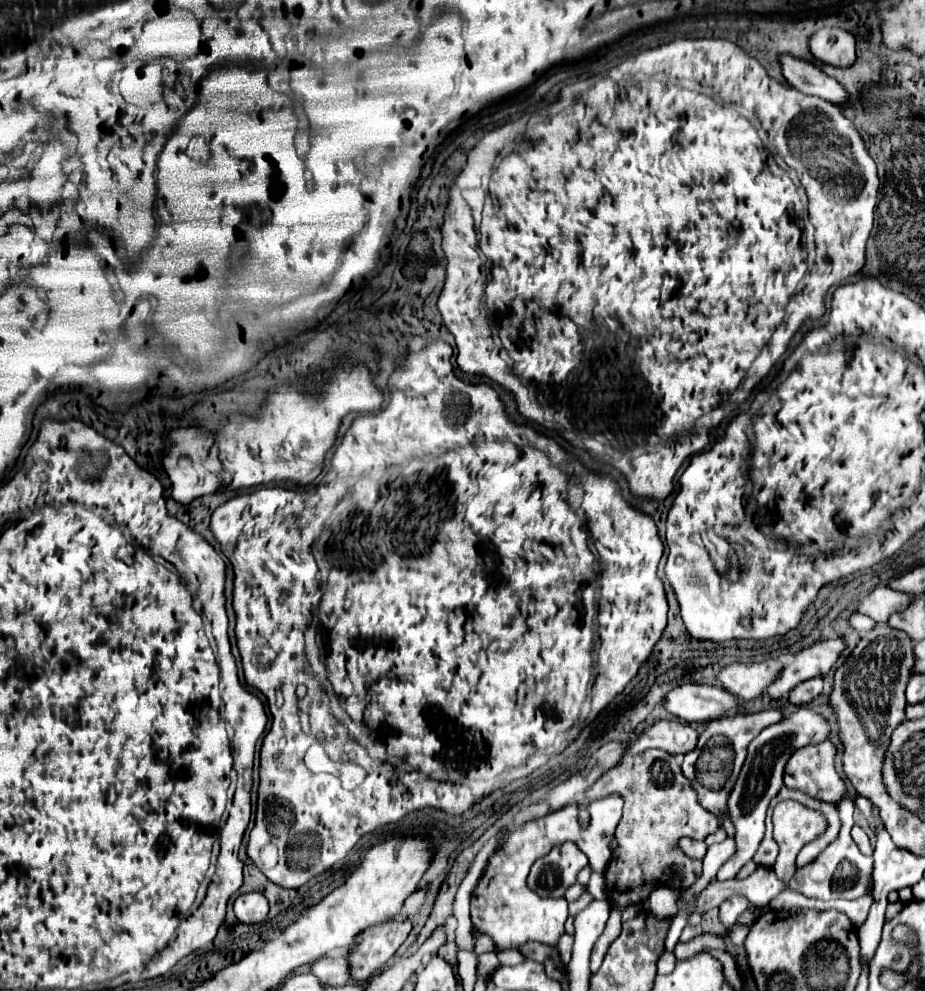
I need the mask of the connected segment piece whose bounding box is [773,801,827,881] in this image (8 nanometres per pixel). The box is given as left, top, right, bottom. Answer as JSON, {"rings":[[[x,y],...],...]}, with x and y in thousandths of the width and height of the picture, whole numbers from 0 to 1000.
{"rings":[[[846,808],[836,816],[836,843],[842,853],[842,863],[836,873],[836,879],[840,885],[846,885],[846,889],[853,889],[859,875],[859,865],[872,849],[879,849],[890,841],[892,837],[892,824],[888,820],[881,820],[862,808]]]}

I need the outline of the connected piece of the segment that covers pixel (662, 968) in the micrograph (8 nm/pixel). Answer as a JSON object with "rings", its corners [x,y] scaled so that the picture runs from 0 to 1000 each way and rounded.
{"rings":[[[717,962],[717,966],[712,968],[712,972],[710,972],[710,982],[712,984],[721,984],[721,982],[725,982],[730,978],[730,964],[725,964],[725,962]]]}

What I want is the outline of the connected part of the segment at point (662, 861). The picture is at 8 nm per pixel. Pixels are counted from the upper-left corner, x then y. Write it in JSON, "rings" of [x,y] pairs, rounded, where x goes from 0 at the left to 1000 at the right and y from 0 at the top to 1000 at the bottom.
{"rings":[[[702,756],[691,762],[678,762],[674,768],[650,782],[645,790],[635,796],[632,806],[626,808],[628,820],[635,820],[635,808],[643,804],[652,804],[656,800],[671,800],[676,806],[674,826],[665,839],[665,847],[669,849],[658,875],[654,879],[656,895],[661,899],[663,911],[693,911],[704,895],[719,893],[730,881],[736,881],[738,891],[754,889],[754,877],[758,883],[758,869],[741,865],[730,857],[734,845],[743,843],[749,847],[762,847],[766,841],[777,837],[777,830],[769,820],[751,808],[751,798],[743,788],[738,788],[734,768],[730,762],[723,762],[715,756]]]}

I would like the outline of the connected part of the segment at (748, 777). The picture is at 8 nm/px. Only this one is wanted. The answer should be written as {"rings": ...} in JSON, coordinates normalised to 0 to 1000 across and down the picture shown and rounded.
{"rings":[[[864,713],[859,719],[855,719],[853,724],[849,724],[846,728],[825,736],[810,752],[810,762],[805,766],[805,772],[801,776],[801,782],[790,798],[788,804],[788,816],[790,816],[790,828],[797,837],[795,841],[795,849],[797,849],[797,861],[792,867],[788,867],[775,881],[775,889],[786,889],[790,885],[795,885],[799,881],[799,877],[814,867],[825,841],[827,841],[827,820],[831,814],[831,808],[842,800],[842,796],[846,794],[844,782],[849,776],[849,770],[853,768],[853,764],[872,752],[881,752],[888,750],[896,744],[896,730],[892,724],[888,724],[883,717],[872,715],[872,713]]]}

